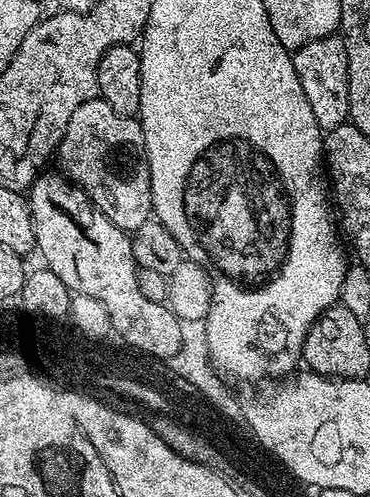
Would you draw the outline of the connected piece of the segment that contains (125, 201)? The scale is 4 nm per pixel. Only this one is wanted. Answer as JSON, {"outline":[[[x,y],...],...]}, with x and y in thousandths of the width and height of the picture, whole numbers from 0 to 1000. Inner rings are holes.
{"outline":[[[273,199],[216,207],[216,215],[195,223],[184,264],[173,264],[157,288],[151,324],[168,330],[165,346],[222,378],[259,419],[314,449],[314,457],[359,465],[408,443],[416,427],[411,368],[389,296],[389,264],[370,233],[324,231]]]}

